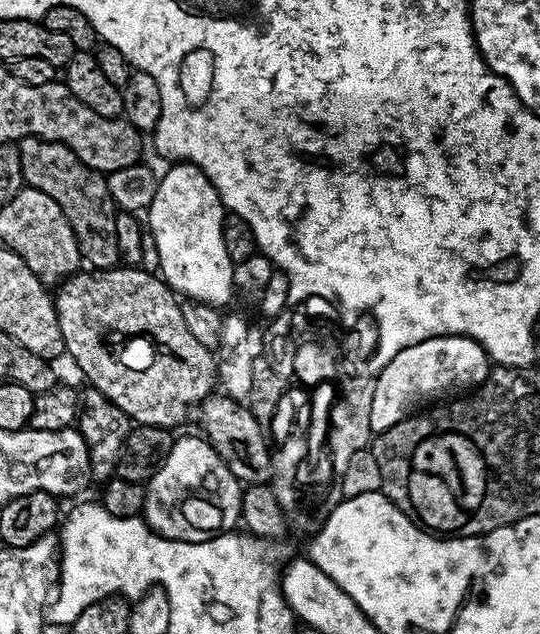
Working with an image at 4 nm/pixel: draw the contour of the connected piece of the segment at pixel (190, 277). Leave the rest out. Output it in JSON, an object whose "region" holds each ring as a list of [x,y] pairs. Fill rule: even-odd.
{"region":[[[177,161],[166,175],[162,174],[157,181],[155,197],[151,201],[147,218],[147,231],[153,235],[155,246],[159,253],[159,275],[164,279],[178,296],[194,303],[209,304],[213,308],[220,308],[220,303],[234,298],[233,269],[231,257],[227,257],[227,249],[223,245],[223,221],[227,214],[225,206],[221,204],[219,193],[215,185],[199,170],[194,163]]]}

